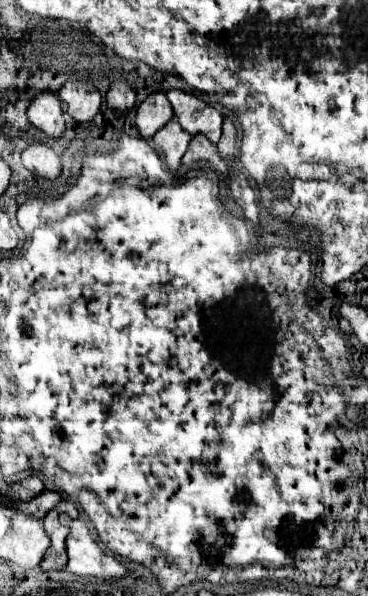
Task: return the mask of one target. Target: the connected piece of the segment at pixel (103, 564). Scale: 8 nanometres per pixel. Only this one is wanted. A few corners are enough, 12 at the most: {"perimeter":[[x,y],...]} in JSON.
{"perimeter":[[85,521],[67,535],[67,571],[123,579],[125,567],[93,541]]}

